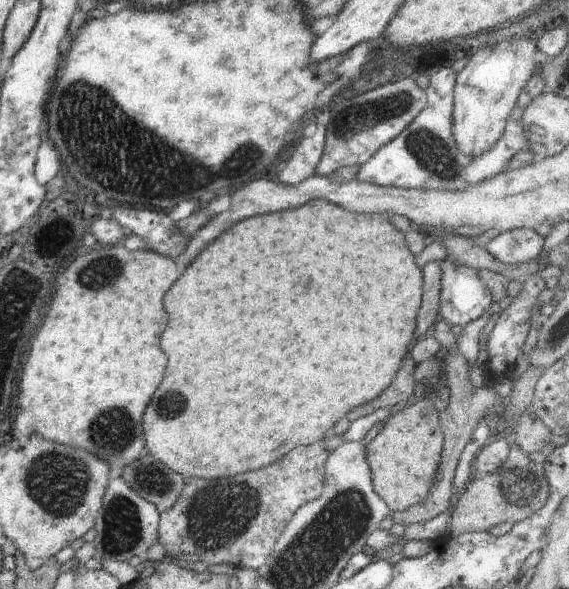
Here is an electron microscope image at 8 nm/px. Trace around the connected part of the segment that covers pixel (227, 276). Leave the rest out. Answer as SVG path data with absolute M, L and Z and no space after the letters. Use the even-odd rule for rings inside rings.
M313 199L307 202L301 208L287 210L287 212L277 212L277 214L267 214L267 216L257 216L251 220L243 220L239 224L234 224L231 230L222 232L211 244L208 244L194 259L193 262L185 269L181 269L181 275L177 282L165 293L165 310L169 314L169 324L165 332L161 334L161 348L169 358L169 366L163 374L163 382L157 388L155 394L151 397L142 418L142 429L146 444L147 454L154 456L157 460L165 463L171 470L183 475L188 480L199 479L215 480L215 478L227 478L235 476L247 470L257 470L263 468L275 460L283 458L291 449L298 446L309 446L313 443L319 443L325 436L332 432L334 424L343 418L350 410L357 408L359 405L368 403L370 400L377 398L393 382L397 371L401 368L403 358L407 351L411 350L415 344L415 329L418 310L422 303L422 270L417 266L414 254L408 249L404 233L396 229L390 222L391 215L388 213L379 214L353 214L343 210L341 206L335 206L332 202L323 199Z

